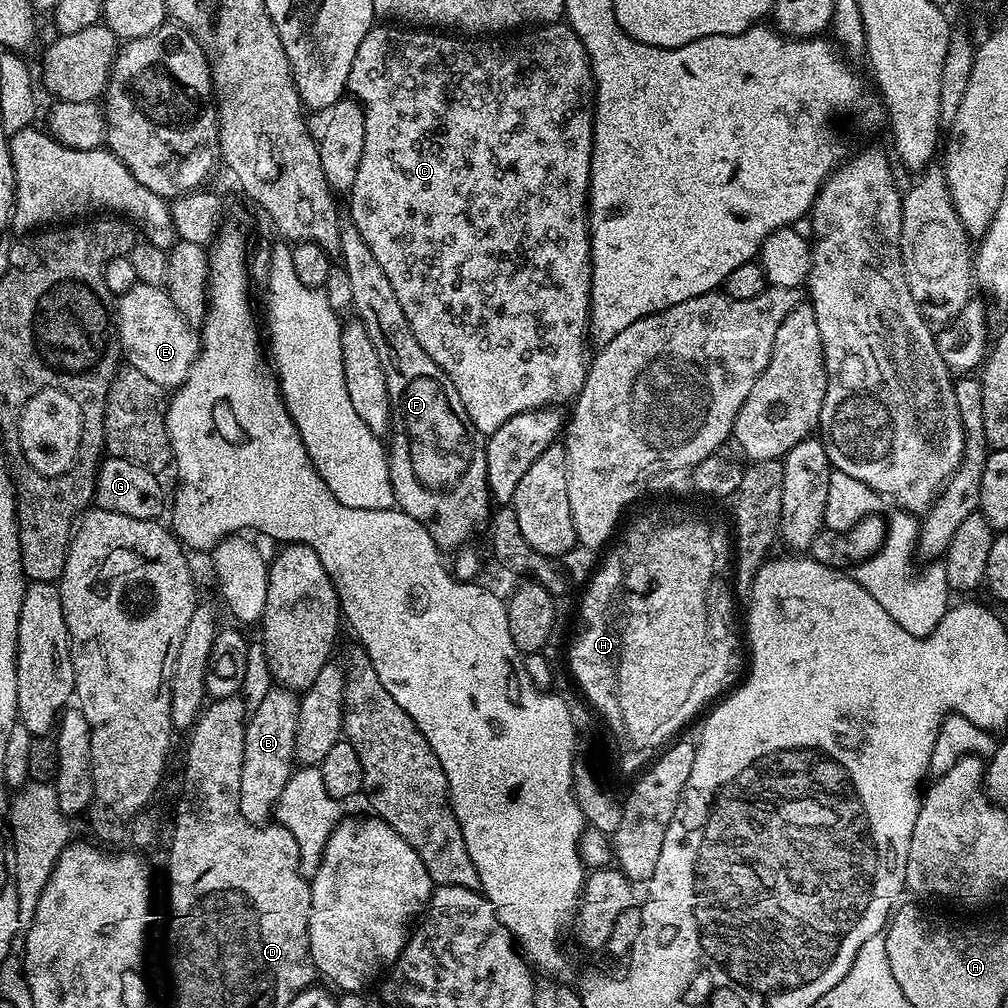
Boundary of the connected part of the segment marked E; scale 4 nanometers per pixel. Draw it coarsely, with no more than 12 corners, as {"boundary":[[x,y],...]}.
{"boundary":[[161,286],[118,296],[122,356],[175,390],[200,332]]}

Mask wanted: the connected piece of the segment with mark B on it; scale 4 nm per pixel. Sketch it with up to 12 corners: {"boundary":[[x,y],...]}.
{"boundary":[[273,686],[244,726],[240,809],[273,819],[300,702]]}

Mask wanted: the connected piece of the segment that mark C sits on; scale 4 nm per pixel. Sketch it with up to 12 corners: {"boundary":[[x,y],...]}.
{"boundary":[[564,22],[374,26],[350,223],[491,434],[590,363]]}

